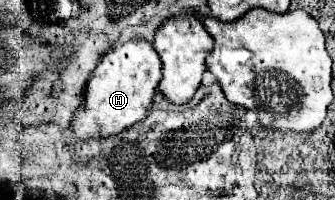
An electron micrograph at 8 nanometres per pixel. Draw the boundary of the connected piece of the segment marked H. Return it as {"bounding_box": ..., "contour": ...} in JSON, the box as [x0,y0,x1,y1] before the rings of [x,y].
{"bounding_box":[71,37,161,139],"contour":[[[135,37],[109,51],[93,69],[83,93],[83,105],[71,117],[71,129],[77,139],[111,137],[141,123],[147,117],[151,97],[161,79],[161,61],[147,39]]]}

